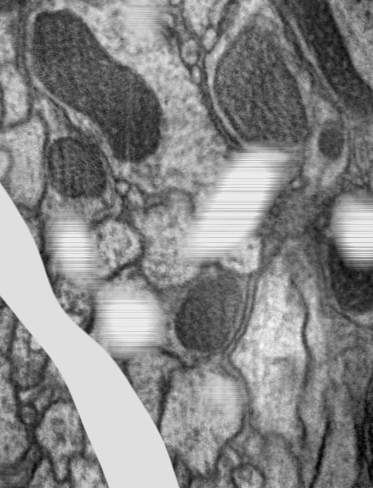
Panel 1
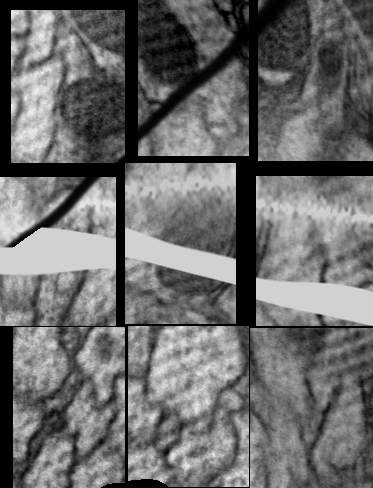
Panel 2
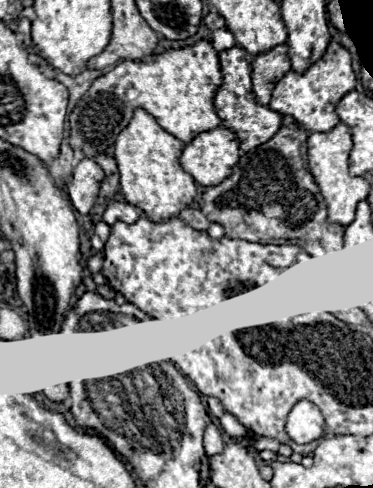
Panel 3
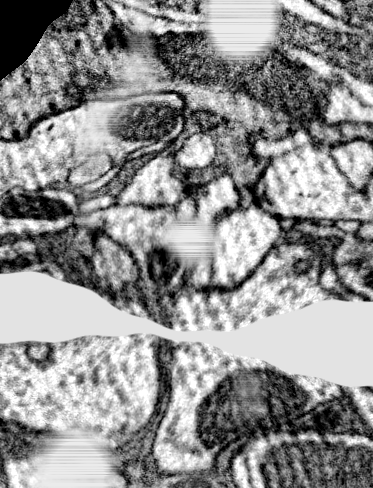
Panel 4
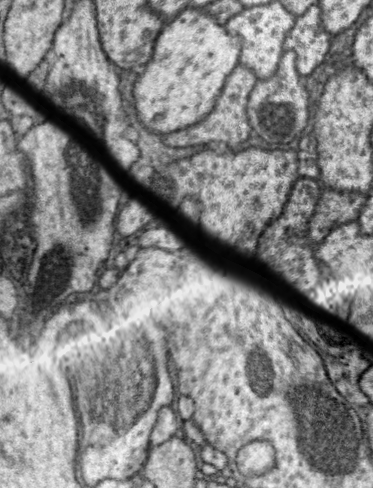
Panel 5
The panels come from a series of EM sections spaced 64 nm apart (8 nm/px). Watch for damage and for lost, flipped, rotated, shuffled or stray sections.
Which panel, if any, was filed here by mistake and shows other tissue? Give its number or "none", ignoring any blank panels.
4

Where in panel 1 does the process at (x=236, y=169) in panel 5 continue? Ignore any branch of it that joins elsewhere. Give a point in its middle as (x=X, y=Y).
(x=194, y=321)

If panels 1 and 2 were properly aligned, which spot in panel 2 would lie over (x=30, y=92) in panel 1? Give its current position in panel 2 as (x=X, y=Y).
(x=59, y=25)

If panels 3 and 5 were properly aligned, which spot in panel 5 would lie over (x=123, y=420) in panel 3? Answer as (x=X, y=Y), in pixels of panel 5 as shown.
(x=94, y=384)

